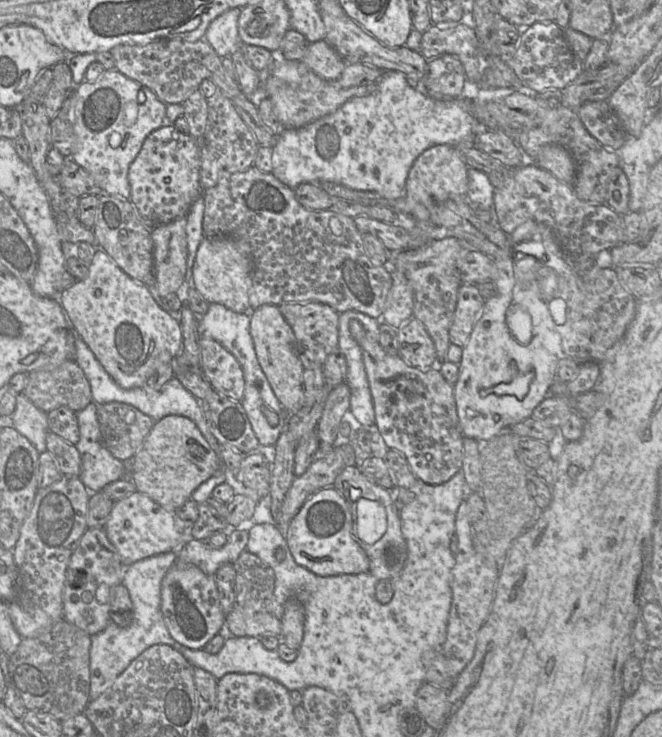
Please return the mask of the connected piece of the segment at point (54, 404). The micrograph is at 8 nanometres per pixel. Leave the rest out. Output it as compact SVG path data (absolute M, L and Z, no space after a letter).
M75 359L52 370L29 372L22 393L46 413L60 406L79 412L92 401L90 384Z

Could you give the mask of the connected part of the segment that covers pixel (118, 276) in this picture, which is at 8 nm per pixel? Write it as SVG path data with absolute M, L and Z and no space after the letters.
M103 249L95 251L88 276L59 294L59 303L71 326L79 333L105 371L122 388L146 385L147 377L155 366L172 360L180 352L182 333L179 322L157 304L145 284L136 282L123 272Z

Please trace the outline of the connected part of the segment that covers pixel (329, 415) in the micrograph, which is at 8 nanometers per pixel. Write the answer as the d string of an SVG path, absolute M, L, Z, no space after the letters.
M346 382L332 388L326 400L316 433L319 444L334 447L344 415L350 407L350 389Z

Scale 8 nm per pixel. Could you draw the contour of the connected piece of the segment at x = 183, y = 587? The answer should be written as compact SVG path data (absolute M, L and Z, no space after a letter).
M174 564L164 576L161 583L161 611L164 623L171 637L183 646L200 650L218 633L225 632L225 615L223 614L218 589L214 576L205 574L194 565Z

